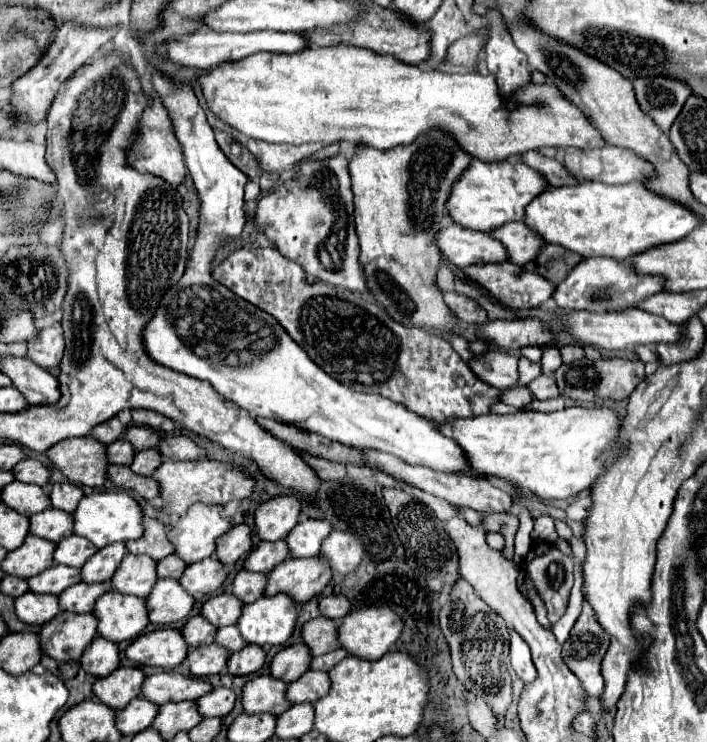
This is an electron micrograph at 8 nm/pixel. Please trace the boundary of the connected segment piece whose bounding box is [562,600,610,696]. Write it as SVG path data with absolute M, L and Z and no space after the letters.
M584 600L584 606L582 606L582 614L580 618L576 620L572 632L570 632L570 638L566 640L564 644L564 650L562 650L562 658L564 662L568 664L568 668L582 680L582 686L586 690L588 696L600 696L604 692L604 678L600 674L600 662L606 654L610 646L610 636L608 632L604 632L602 624L598 622L596 618L596 612L594 608L588 604L588 600Z

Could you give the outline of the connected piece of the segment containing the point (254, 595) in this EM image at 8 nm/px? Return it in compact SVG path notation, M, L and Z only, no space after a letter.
M240 570L232 582L232 594L244 604L252 604L254 600L262 596L264 584L266 584L266 574L254 574L254 572Z

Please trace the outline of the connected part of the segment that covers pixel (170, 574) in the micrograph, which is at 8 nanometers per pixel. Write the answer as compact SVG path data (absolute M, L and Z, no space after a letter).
M170 554L156 564L158 578L180 578L184 568L186 568L186 564L176 554Z

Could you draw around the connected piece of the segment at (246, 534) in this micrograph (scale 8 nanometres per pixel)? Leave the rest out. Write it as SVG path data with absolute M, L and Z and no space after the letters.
M240 524L216 540L214 558L220 560L224 566L230 566L250 548L252 548L252 530L246 524Z

